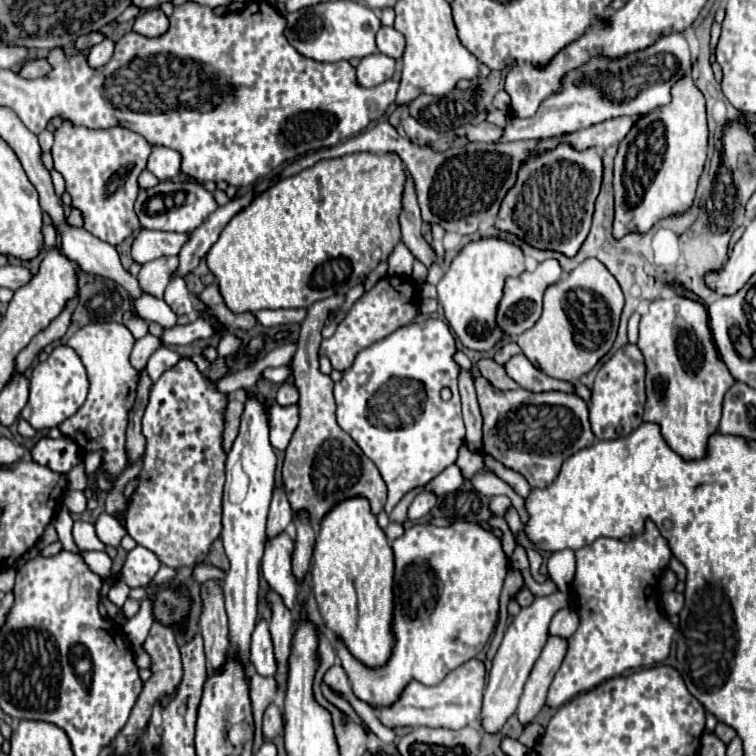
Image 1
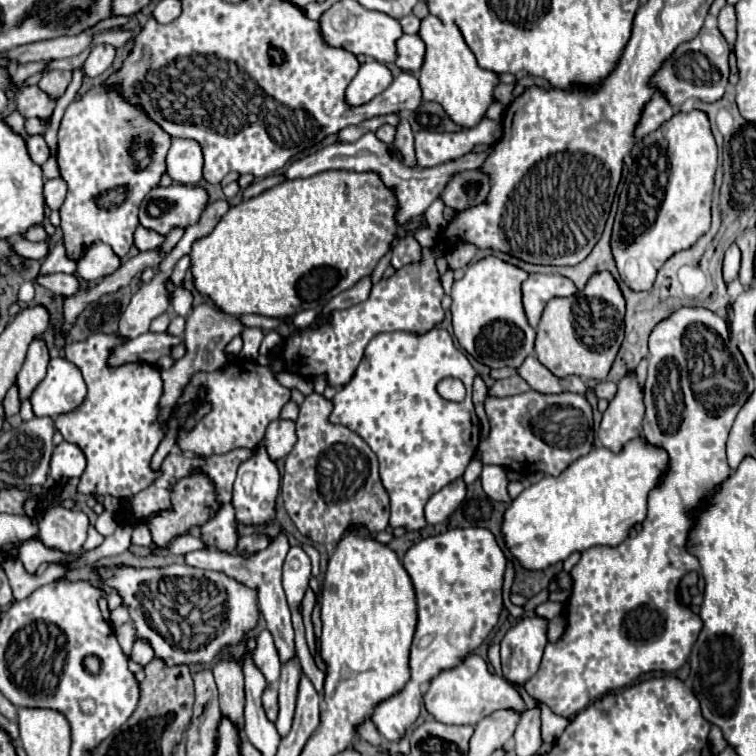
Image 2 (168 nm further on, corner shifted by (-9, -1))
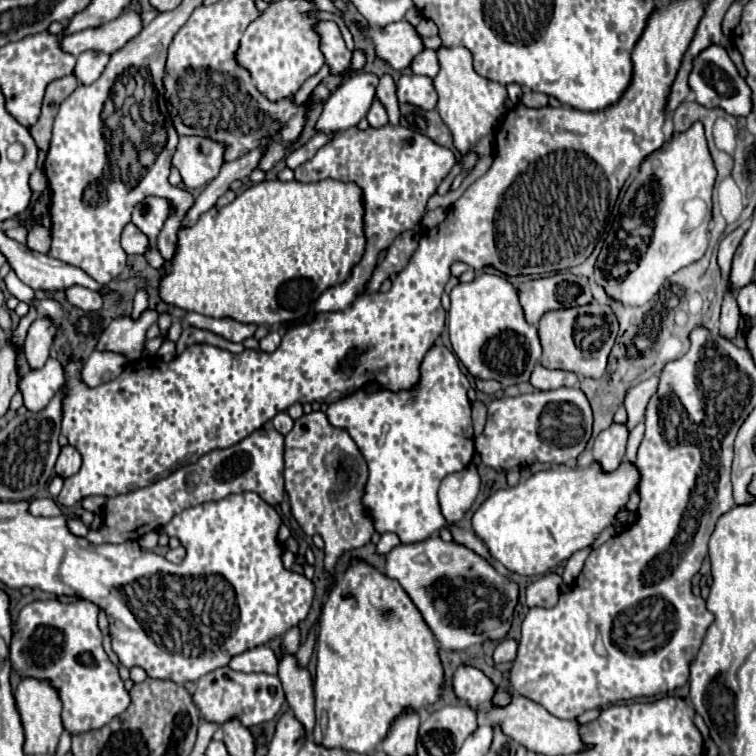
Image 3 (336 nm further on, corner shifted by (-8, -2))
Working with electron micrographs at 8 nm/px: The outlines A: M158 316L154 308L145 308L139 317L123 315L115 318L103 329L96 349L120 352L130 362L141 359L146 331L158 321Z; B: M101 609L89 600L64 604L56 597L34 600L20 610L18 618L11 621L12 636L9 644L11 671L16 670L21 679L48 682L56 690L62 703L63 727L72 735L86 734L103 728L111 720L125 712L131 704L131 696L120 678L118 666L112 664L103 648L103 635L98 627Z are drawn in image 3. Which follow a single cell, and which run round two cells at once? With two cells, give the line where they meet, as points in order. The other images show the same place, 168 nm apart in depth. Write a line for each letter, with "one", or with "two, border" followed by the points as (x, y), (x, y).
A: one
B: one

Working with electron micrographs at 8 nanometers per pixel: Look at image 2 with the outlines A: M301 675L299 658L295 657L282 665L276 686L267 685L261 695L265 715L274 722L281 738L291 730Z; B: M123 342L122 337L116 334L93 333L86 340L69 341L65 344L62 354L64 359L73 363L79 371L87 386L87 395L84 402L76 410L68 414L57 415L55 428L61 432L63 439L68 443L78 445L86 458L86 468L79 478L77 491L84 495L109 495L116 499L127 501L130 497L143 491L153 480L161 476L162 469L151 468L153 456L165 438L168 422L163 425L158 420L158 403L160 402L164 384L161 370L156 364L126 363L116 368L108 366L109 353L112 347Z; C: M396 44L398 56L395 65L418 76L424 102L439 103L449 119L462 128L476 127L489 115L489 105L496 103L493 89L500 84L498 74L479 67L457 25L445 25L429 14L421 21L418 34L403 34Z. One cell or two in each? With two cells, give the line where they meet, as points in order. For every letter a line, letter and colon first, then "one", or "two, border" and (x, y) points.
A: two, border (276, 685), (277, 716), (274, 721)
B: one
C: two, border (418, 34), (424, 43), (425, 52), (417, 74)

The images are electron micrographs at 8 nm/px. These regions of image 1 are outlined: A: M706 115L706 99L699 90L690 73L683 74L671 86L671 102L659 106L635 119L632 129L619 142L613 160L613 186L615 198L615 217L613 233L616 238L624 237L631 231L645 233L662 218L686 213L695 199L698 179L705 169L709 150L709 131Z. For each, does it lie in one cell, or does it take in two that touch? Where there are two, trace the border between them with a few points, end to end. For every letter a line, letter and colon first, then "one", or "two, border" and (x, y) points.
A: one

